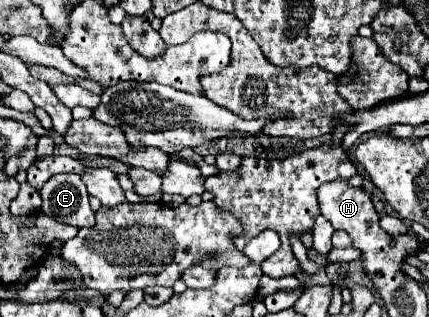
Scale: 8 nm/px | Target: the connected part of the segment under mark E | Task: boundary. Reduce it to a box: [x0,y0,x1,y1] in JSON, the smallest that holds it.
[39,174,95,228]

